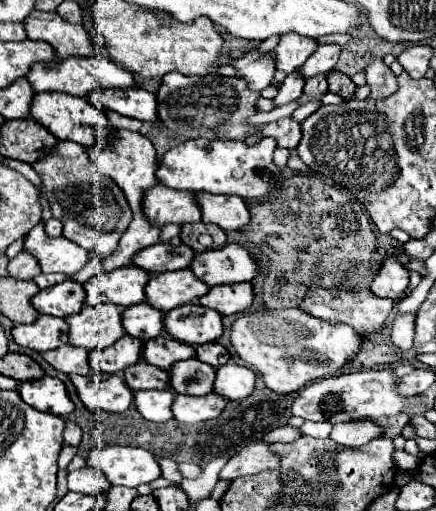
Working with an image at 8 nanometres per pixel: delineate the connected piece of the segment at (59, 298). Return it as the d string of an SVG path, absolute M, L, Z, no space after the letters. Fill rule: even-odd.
M66 279L64 283L42 289L38 295L34 295L32 305L38 309L38 313L68 317L86 305L86 291L82 283Z

